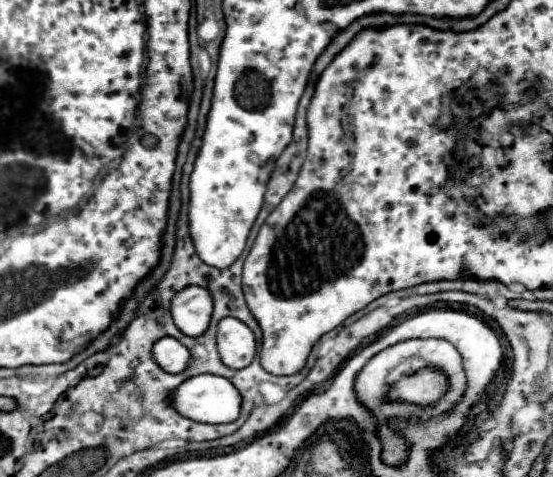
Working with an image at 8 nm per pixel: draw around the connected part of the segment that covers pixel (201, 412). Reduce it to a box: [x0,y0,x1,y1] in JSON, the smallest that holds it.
[171,374,241,424]

